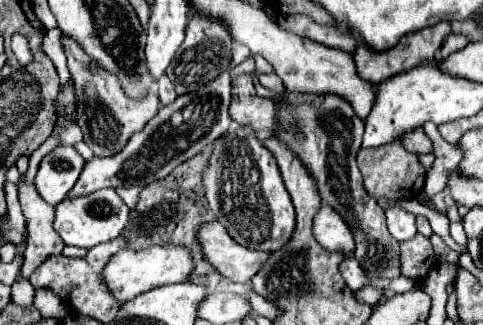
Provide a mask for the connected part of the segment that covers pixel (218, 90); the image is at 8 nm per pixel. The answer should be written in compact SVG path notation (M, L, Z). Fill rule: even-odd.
M236 44L232 50L232 62L230 66L206 88L190 94L178 96L170 106L162 106L158 114L138 132L130 136L130 142L114 156L110 158L92 158L86 162L76 186L68 194L68 198L86 196L90 192L102 190L102 188L118 188L118 186L144 186L154 180L166 178L178 164L190 160L196 156L204 146L212 144L214 138L220 138L230 128L230 72L246 60L250 50L246 46Z

